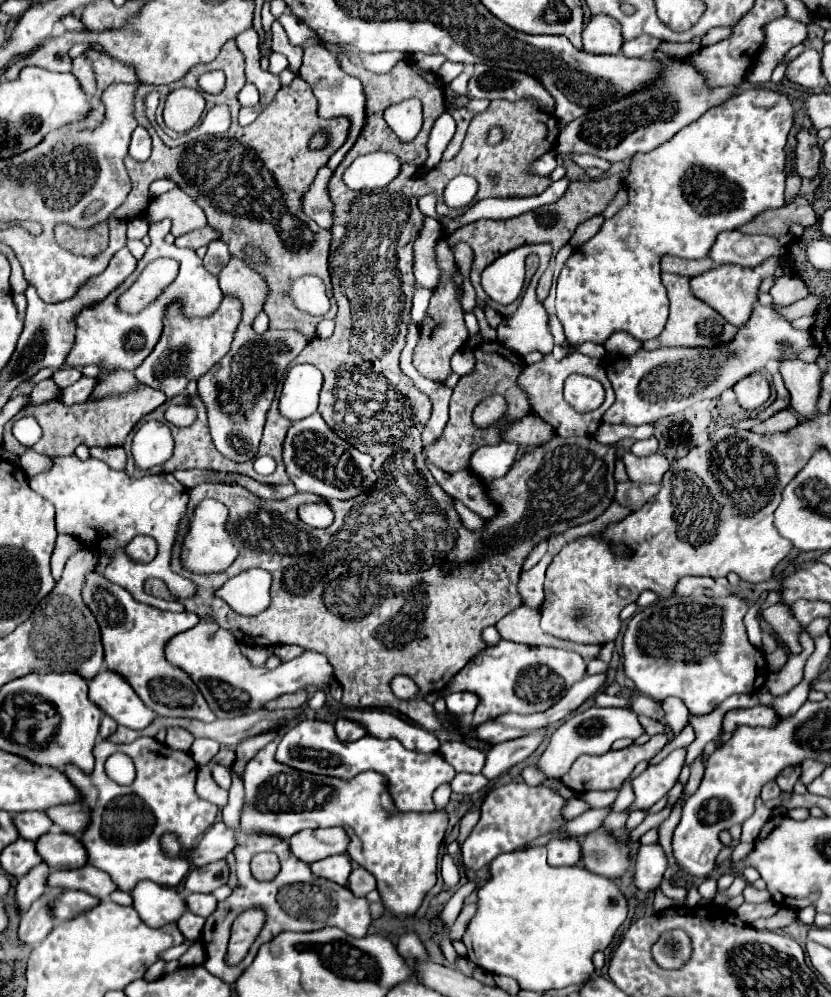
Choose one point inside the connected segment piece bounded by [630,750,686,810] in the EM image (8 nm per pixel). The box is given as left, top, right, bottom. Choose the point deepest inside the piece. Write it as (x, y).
(656, 781)

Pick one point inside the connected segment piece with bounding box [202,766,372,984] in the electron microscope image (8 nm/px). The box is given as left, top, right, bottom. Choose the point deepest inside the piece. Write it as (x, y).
(296, 900)

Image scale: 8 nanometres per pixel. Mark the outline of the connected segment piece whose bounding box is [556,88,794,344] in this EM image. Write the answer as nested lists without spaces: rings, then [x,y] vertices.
[[[752,88],[732,96],[722,106],[708,110],[700,120],[692,122],[652,152],[636,154],[630,162],[630,172],[624,178],[628,204],[620,208],[616,216],[606,220],[598,234],[574,250],[558,276],[556,316],[564,326],[566,340],[572,344],[602,344],[618,330],[624,330],[638,340],[656,338],[668,318],[668,298],[661,282],[660,258],[704,258],[720,232],[750,222],[766,208],[784,206],[784,148],[792,120],[794,110],[784,94],[766,88]]]

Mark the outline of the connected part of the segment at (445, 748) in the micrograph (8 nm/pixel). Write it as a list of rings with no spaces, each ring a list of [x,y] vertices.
[[[462,740],[444,742],[440,746],[440,754],[450,766],[454,766],[456,772],[470,772],[470,774],[480,774],[486,760],[486,754],[480,748],[468,746]]]

